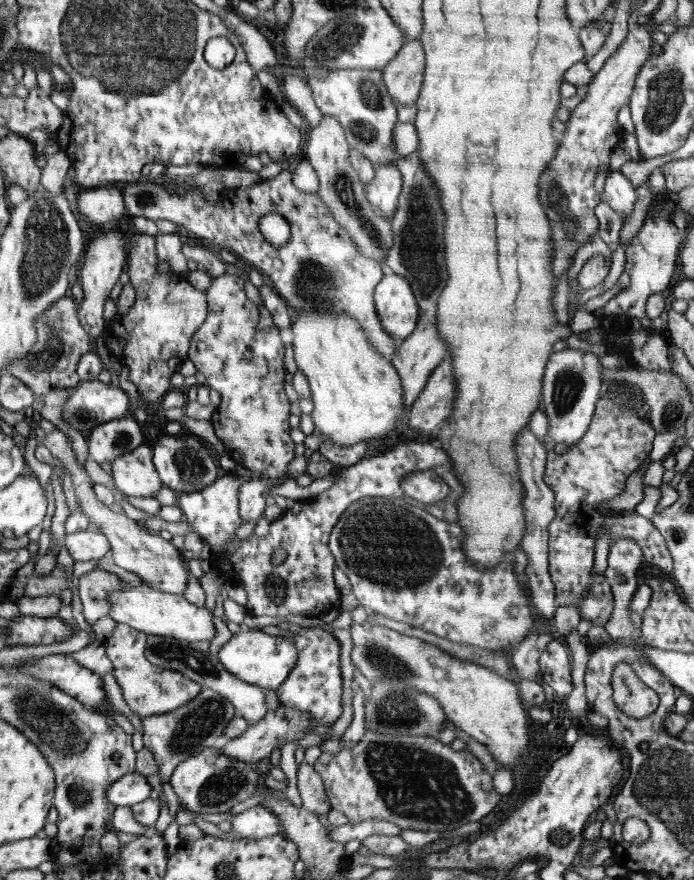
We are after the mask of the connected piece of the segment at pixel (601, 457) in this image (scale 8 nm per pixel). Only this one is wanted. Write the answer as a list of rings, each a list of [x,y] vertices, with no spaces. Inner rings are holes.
[[[607,392],[604,398],[598,400],[587,433],[583,434],[578,442],[571,445],[564,454],[558,455],[553,449],[547,451],[547,464],[543,480],[544,484],[554,491],[555,496],[555,517],[547,528],[550,535],[548,560],[549,573],[557,596],[557,606],[562,608],[562,606],[576,605],[580,618],[592,622],[592,626],[605,626],[611,618],[615,601],[610,583],[606,580],[606,577],[603,574],[593,574],[591,572],[595,561],[597,536],[602,531],[608,531],[611,536],[609,546],[612,546],[617,538],[630,537],[640,545],[645,562],[658,566],[667,574],[672,573],[673,558],[666,546],[665,538],[650,519],[642,517],[635,509],[621,511],[606,509],[603,511],[602,503],[600,503],[622,494],[627,478],[648,458],[656,435],[657,432],[646,420],[645,412],[642,409],[630,407],[626,401],[616,399],[612,393]]]

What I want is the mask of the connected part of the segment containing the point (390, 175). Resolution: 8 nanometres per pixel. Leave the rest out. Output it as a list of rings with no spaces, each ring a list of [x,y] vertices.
[[[393,162],[375,167],[375,177],[365,187],[365,195],[382,218],[390,219],[395,213],[401,188],[402,175]]]

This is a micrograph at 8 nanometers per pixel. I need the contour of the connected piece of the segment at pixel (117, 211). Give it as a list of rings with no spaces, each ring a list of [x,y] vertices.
[[[114,187],[111,189],[84,189],[77,199],[78,210],[97,229],[106,222],[120,220],[120,217],[126,212],[122,193]]]

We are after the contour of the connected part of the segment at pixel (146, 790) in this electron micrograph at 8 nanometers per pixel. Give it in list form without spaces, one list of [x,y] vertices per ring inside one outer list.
[[[137,771],[132,774],[126,774],[110,785],[108,790],[108,799],[115,806],[129,806],[150,799],[152,787],[144,776]]]

